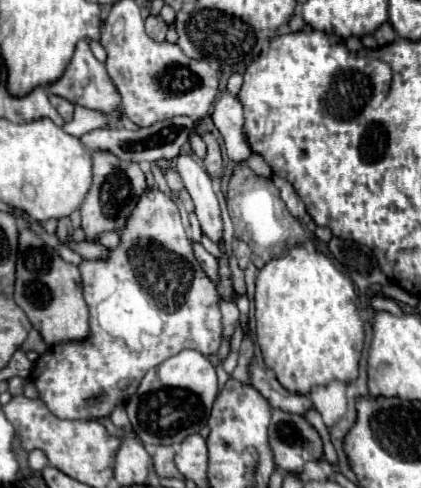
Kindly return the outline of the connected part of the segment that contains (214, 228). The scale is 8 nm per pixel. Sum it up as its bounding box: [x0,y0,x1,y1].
[176,157,224,245]

